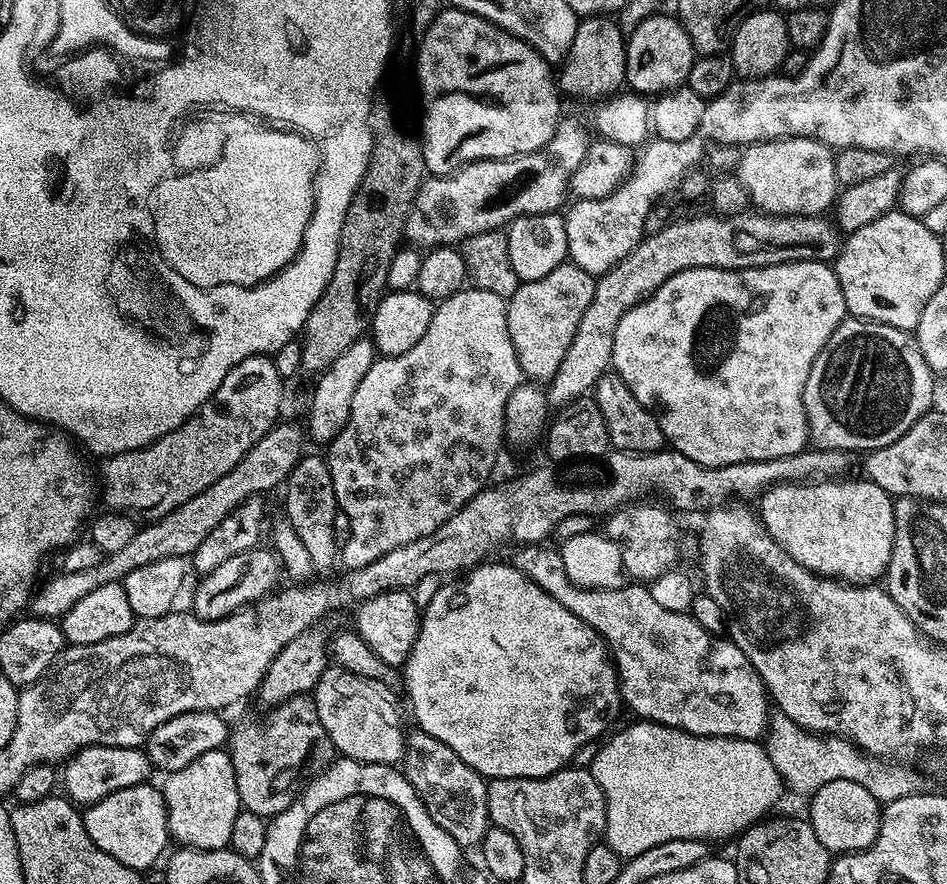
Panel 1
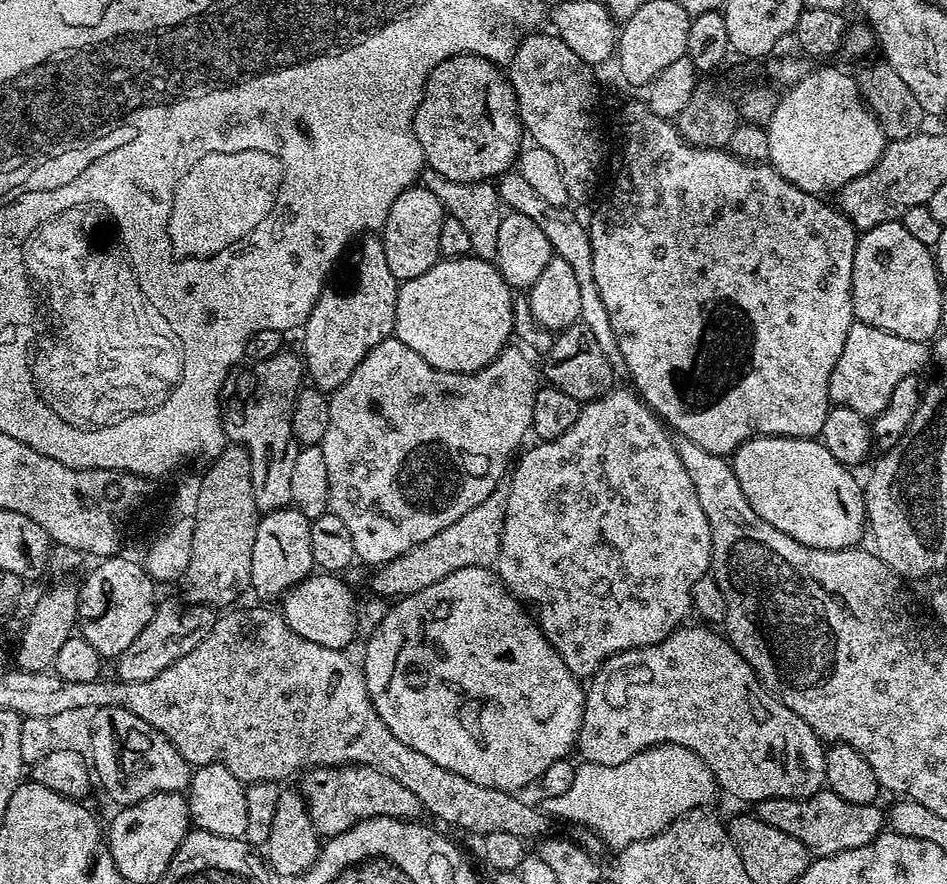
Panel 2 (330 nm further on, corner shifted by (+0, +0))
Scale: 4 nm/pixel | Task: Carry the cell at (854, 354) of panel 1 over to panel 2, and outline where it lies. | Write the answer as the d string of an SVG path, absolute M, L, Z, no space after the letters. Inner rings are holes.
M853 322L846 334L846 346L842 346L842 354L838 354L838 362L834 362L834 370L830 374L828 399L833 405L849 408L866 418L875 418L886 410L887 404L898 384L907 376L915 377L924 363L929 363L930 352L923 343L910 338L898 338L898 334L890 334L886 330L878 330L878 326Z

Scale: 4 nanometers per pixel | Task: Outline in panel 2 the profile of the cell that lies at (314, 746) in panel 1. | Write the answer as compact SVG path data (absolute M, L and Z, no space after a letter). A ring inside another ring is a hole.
M343 764L340 767L310 768L299 777L298 791L308 804L312 825L321 837L331 838L360 820L374 816L416 818L422 812L418 798L390 774L368 765Z

